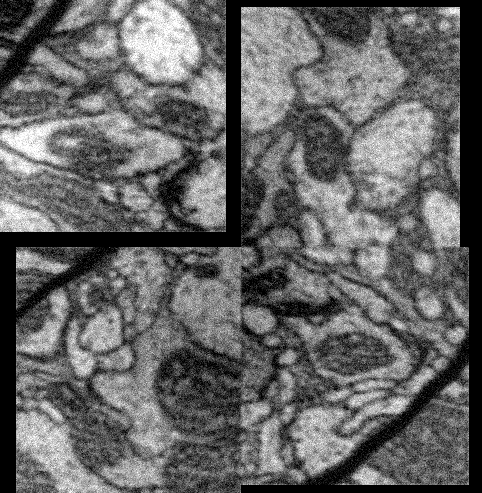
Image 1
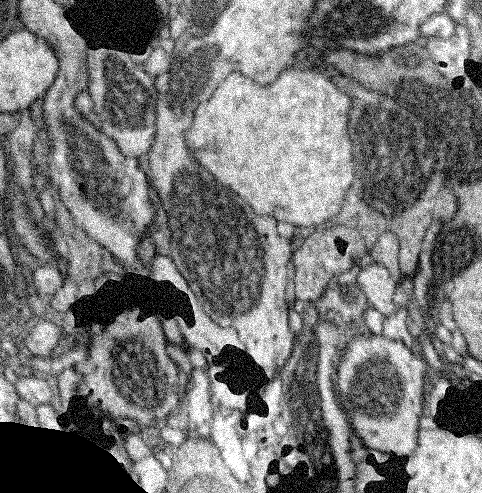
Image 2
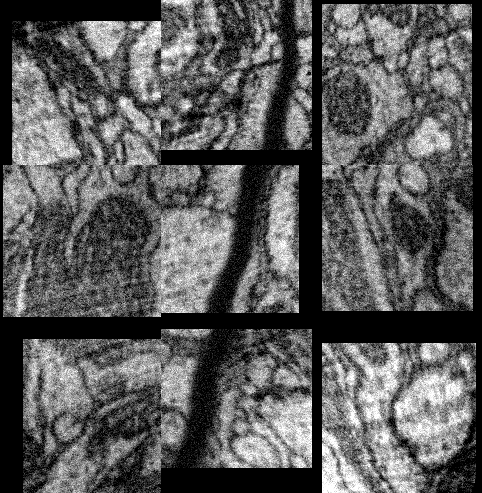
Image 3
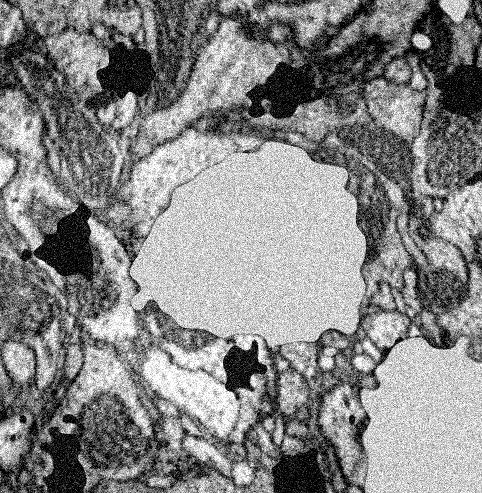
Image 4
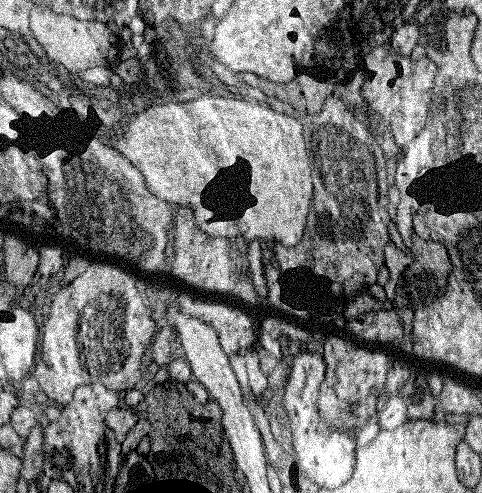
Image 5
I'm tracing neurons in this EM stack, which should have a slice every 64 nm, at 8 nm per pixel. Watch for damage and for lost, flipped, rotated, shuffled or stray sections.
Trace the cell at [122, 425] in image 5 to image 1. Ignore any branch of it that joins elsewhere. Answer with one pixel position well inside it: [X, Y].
[349, 349]

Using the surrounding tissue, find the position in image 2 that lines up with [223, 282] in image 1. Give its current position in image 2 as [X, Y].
[289, 191]

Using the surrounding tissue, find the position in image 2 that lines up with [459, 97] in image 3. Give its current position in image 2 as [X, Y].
[18, 381]

